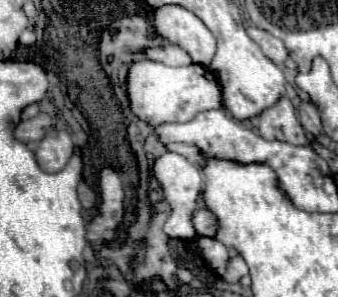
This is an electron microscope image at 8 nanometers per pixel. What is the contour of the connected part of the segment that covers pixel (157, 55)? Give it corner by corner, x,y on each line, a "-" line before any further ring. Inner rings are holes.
168,44
168,46
160,46
160,48
146,48
144,54
146,54
146,58
150,58
154,62
162,62
166,66
190,64
190,56
176,44

